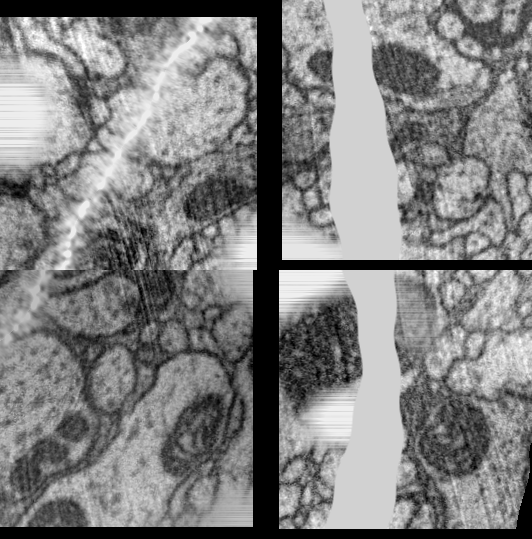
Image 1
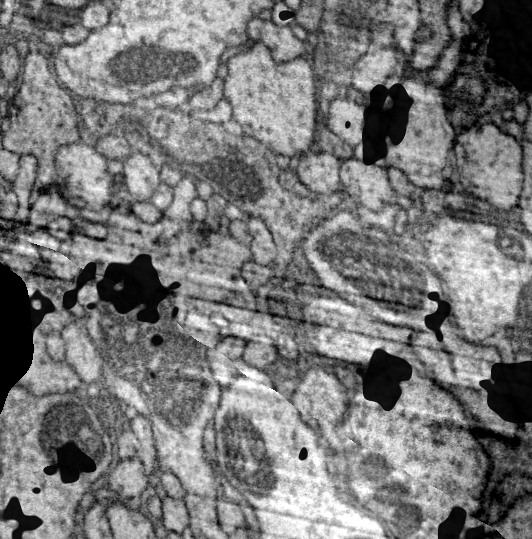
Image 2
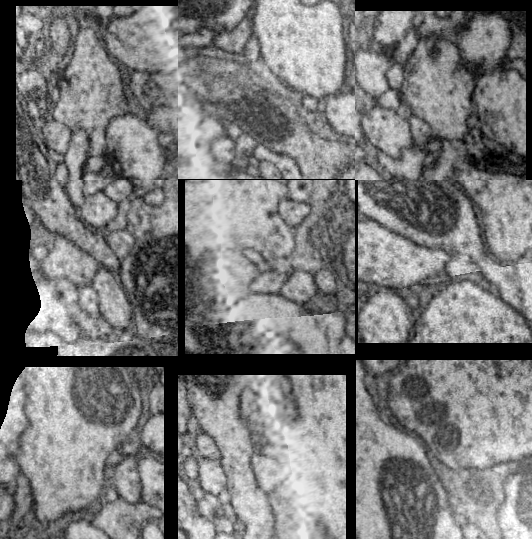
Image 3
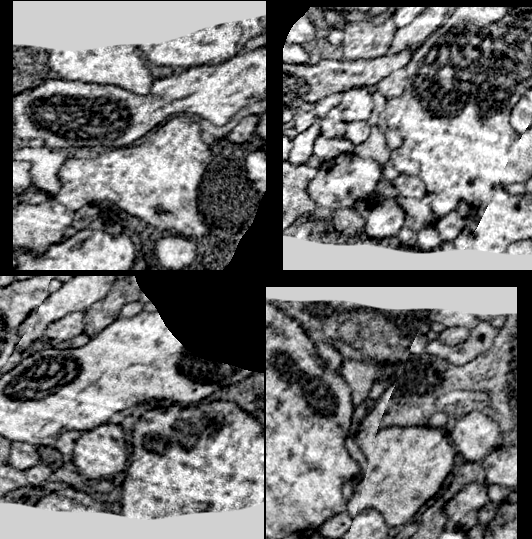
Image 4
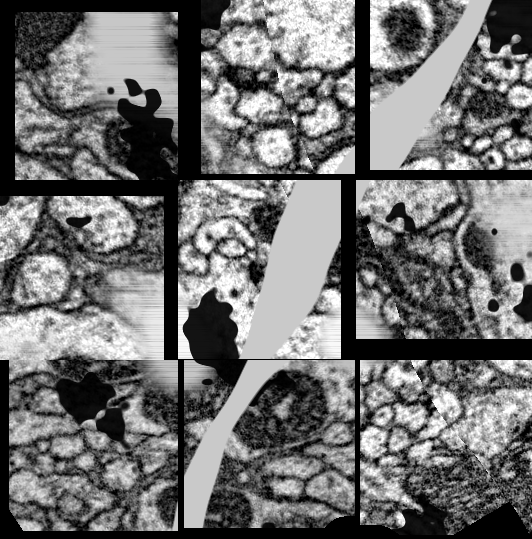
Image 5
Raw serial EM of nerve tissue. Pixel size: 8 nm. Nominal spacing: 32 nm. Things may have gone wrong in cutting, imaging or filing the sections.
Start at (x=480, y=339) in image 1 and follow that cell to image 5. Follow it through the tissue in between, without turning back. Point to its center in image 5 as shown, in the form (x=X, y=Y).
(x=294, y=487)

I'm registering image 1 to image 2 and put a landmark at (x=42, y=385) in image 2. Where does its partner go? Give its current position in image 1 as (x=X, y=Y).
(x=486, y=388)

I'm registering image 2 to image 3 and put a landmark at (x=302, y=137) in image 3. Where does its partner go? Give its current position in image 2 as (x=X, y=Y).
(x=273, y=197)

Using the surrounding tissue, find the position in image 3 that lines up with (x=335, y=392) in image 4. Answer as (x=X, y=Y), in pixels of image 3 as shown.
(x=223, y=17)

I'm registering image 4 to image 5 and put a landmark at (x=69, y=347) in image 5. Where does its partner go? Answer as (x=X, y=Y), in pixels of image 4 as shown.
(x=54, y=404)

